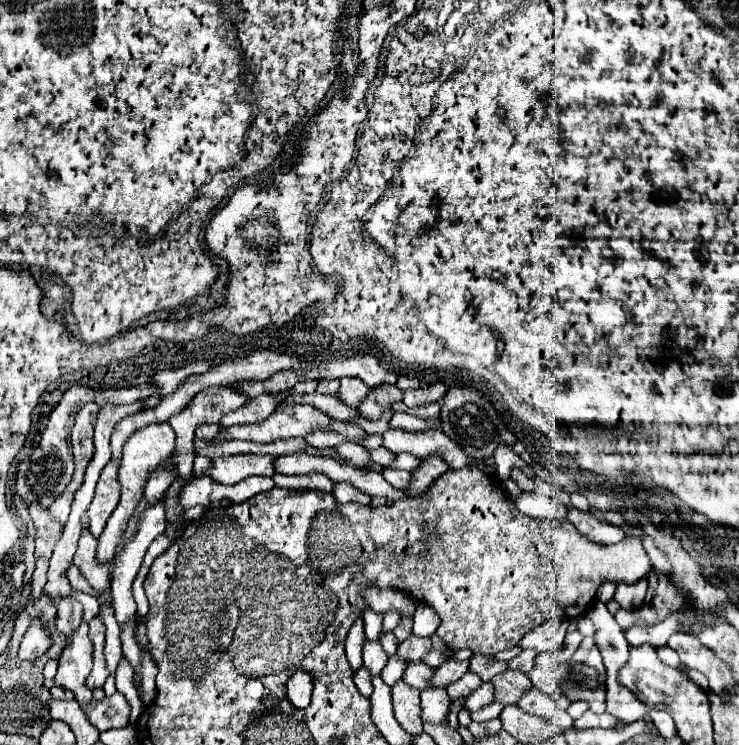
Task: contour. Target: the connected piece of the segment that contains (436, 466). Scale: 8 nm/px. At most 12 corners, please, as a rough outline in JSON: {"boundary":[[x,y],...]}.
{"boundary":[[437,455],[421,459],[411,471],[406,491],[419,495],[439,479],[449,465]]}

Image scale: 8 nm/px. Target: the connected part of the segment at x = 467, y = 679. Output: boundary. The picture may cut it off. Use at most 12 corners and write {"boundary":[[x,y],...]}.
{"boundary":[[467,671],[447,685],[447,695],[455,701],[479,687],[481,679]]}

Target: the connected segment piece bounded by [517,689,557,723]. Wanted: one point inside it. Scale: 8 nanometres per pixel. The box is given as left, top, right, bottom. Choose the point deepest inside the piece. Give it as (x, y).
(534, 702)

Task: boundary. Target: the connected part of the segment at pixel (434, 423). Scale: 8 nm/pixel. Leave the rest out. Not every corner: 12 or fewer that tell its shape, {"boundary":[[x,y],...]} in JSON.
{"boundary":[[393,413],[391,427],[405,431],[441,429],[441,419]]}

